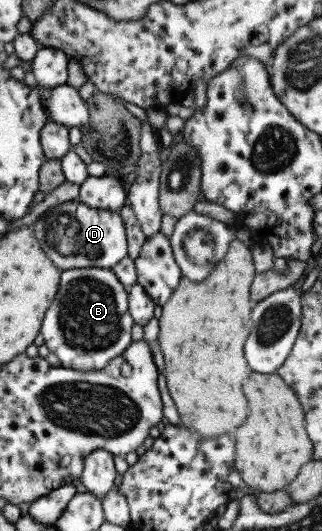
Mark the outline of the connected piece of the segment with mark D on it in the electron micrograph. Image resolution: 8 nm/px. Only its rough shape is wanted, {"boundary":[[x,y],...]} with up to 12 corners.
{"boundary":[[72,200],[32,227],[62,271],[129,255],[119,211]]}

